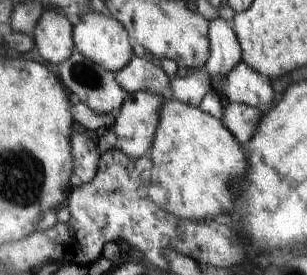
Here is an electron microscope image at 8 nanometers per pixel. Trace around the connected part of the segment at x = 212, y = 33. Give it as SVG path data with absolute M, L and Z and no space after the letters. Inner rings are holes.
M220 16L208 22L208 39L210 55L204 69L225 107L230 100L221 92L224 78L242 61L242 50L231 23Z

